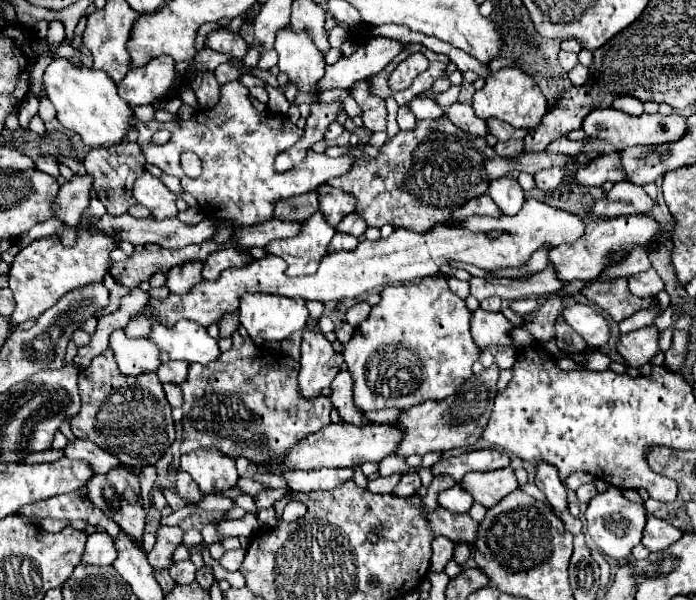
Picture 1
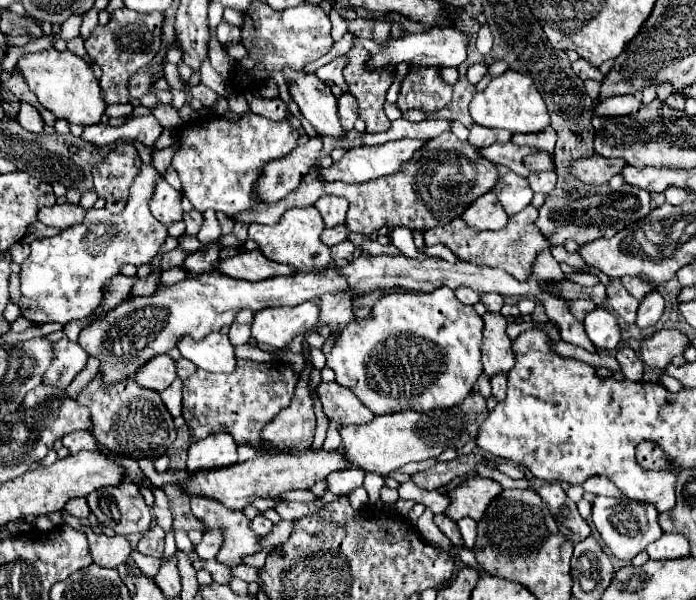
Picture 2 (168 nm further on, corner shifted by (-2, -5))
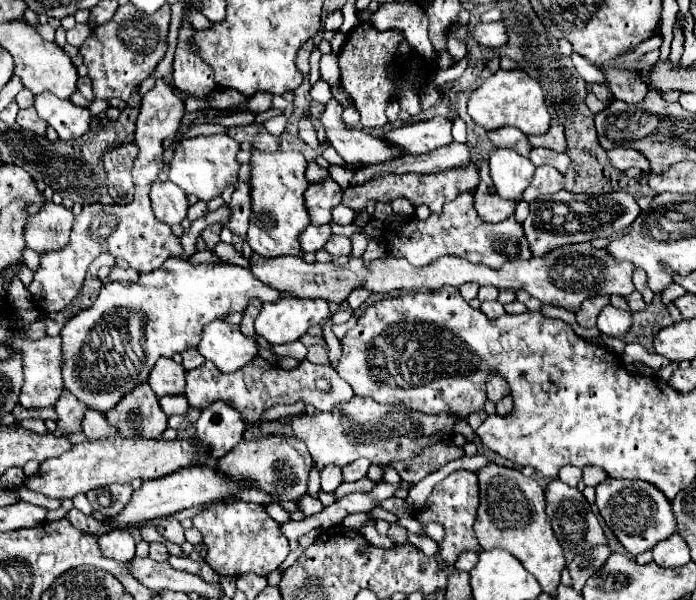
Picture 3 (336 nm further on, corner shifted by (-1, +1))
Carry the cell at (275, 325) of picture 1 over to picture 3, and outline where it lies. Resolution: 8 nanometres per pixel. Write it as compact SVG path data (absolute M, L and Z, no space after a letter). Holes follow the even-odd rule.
M282 296L278 302L264 302L256 318L256 334L270 344L294 342L308 328L328 318L326 300L308 300L298 296Z

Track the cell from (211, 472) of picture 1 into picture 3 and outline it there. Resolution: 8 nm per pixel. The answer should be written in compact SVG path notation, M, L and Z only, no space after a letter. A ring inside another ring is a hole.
M214 402L200 414L196 422L196 440L208 448L210 458L218 460L242 440L244 430L246 424L232 406Z

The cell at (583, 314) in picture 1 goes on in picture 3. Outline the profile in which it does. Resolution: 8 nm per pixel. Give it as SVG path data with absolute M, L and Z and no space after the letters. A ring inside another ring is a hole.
M606 306L600 314L598 314L598 322L596 322L596 328L600 330L600 334L604 336L612 336L612 338L622 338L628 328L632 324L632 318L630 318L630 312L626 310L618 310L614 306Z

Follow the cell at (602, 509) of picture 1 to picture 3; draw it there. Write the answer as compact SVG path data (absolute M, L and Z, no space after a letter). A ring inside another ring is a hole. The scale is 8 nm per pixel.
M604 480L596 486L596 506L606 526L632 556L650 550L654 544L676 532L676 520L670 502L656 486L642 480Z

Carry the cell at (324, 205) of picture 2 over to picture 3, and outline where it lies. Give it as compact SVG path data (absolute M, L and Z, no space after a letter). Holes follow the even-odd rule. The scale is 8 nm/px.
M330 178L320 184L308 186L304 200L314 226L322 226L332 220L332 208L342 202L342 194L344 190L338 188L338 184L334 184L334 180Z

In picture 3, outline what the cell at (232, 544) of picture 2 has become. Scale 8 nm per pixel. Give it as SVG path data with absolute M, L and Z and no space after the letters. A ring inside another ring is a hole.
M232 502L232 504L210 504L202 512L198 512L192 518L194 526L202 532L202 540L208 546L206 562L210 568L218 574L228 574L228 576L240 576L240 574L258 574L258 576L268 576L274 572L282 560L288 556L288 540L280 528L278 522L274 522L266 512L264 506L260 504L250 504L250 502Z

